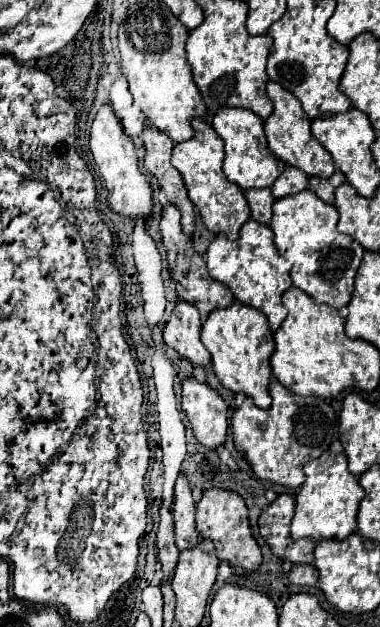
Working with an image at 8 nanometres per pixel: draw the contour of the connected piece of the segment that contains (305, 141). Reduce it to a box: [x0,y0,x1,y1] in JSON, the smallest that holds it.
[264,82,336,178]

